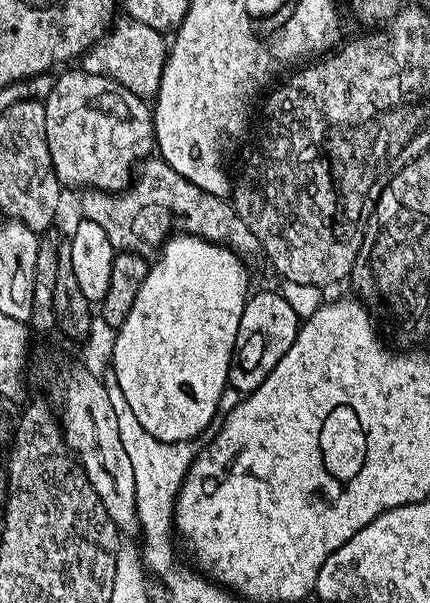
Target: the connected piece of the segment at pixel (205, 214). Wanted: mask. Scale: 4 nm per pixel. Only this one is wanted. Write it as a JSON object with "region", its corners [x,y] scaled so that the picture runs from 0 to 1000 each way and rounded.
{"region":[[[356,257],[333,269],[321,292],[286,320],[249,320],[235,313],[207,313],[188,318],[184,358],[212,370],[228,370],[244,383],[247,391],[270,416],[284,420],[309,420],[351,428],[370,421],[381,411],[384,400],[402,388],[435,390],[442,393],[467,393],[472,400],[486,400],[500,406],[516,406],[523,413],[540,415],[551,423],[598,418],[605,413],[605,400],[586,388],[581,376],[563,370],[563,363],[549,355],[547,345],[523,328],[500,327],[423,297],[405,277],[395,277],[370,257]]]}

